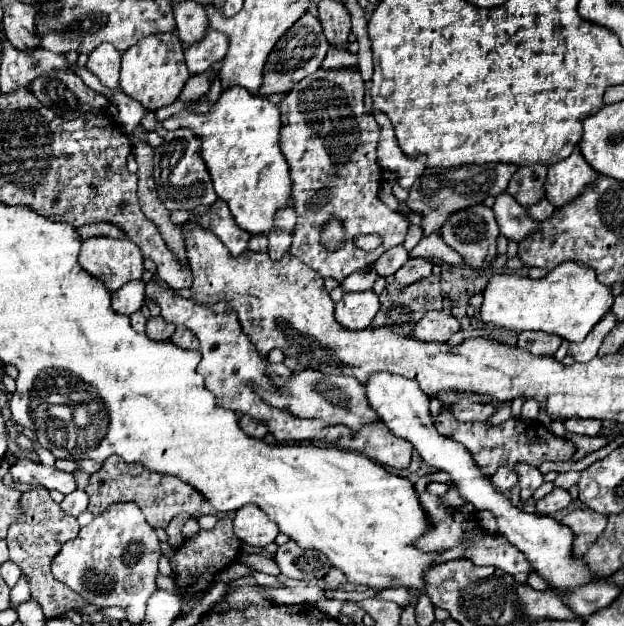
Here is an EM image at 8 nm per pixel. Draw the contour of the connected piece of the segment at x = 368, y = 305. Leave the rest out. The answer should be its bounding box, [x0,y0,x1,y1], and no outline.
[335,291,379,331]

